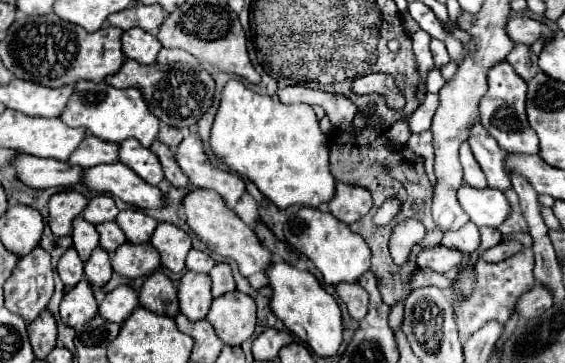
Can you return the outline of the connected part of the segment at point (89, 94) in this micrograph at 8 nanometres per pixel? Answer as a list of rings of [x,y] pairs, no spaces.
[[[77,81],[73,95],[69,97],[69,103],[65,105],[65,111],[59,115],[59,119],[69,127],[83,127],[91,135],[99,137],[101,141],[121,143],[129,137],[135,137],[143,147],[151,147],[151,143],[157,139],[159,131],[159,119],[147,109],[141,93],[133,87],[129,89],[115,89],[107,83],[93,83],[93,81]]]

